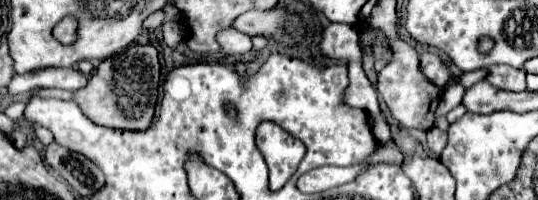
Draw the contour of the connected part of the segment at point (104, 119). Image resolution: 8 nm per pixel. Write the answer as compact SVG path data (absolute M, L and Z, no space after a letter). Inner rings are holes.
M139 44L139 46L129 46L125 52L103 60L93 72L93 76L89 78L89 84L73 94L57 88L43 88L37 90L35 94L39 98L59 98L59 100L71 98L73 102L79 104L83 114L99 126L145 130L149 128L155 114L155 104L159 94L157 86L159 86L157 50L151 44Z

